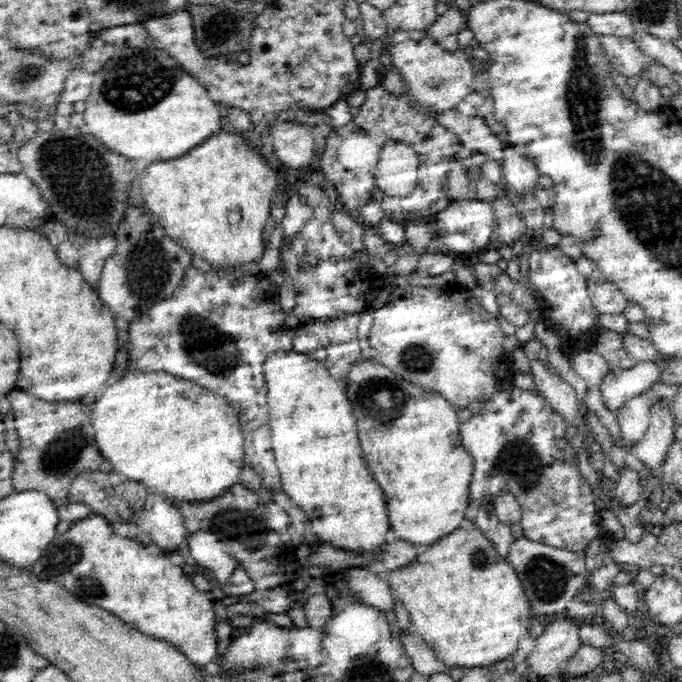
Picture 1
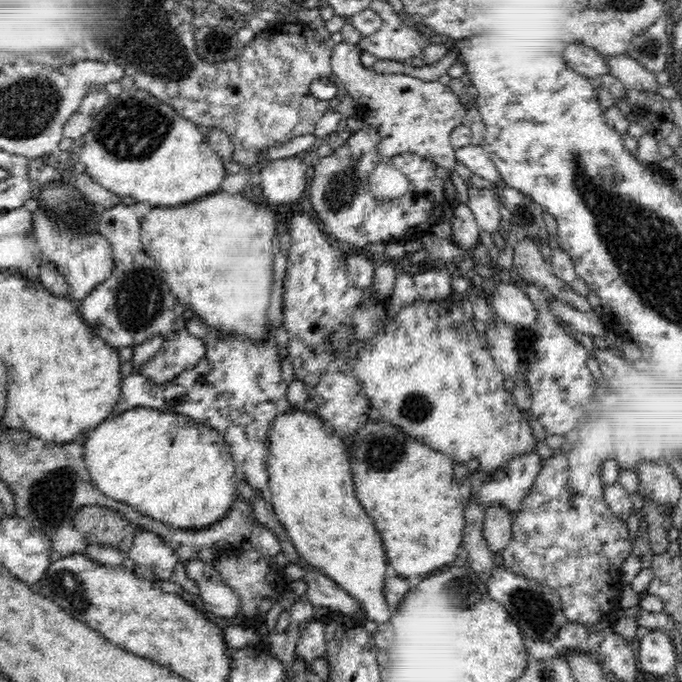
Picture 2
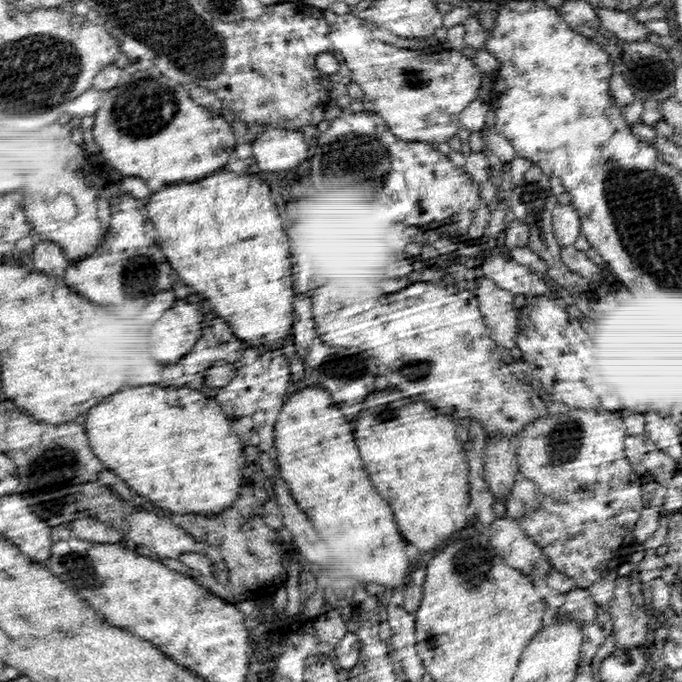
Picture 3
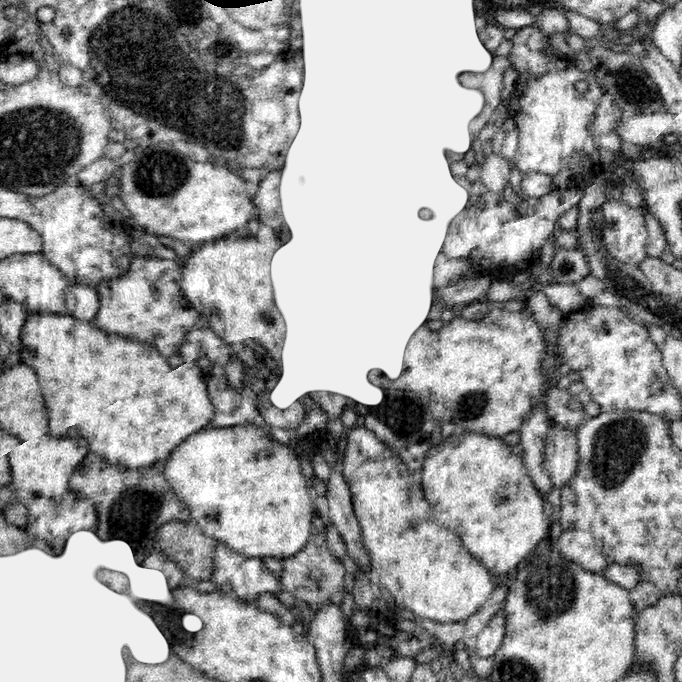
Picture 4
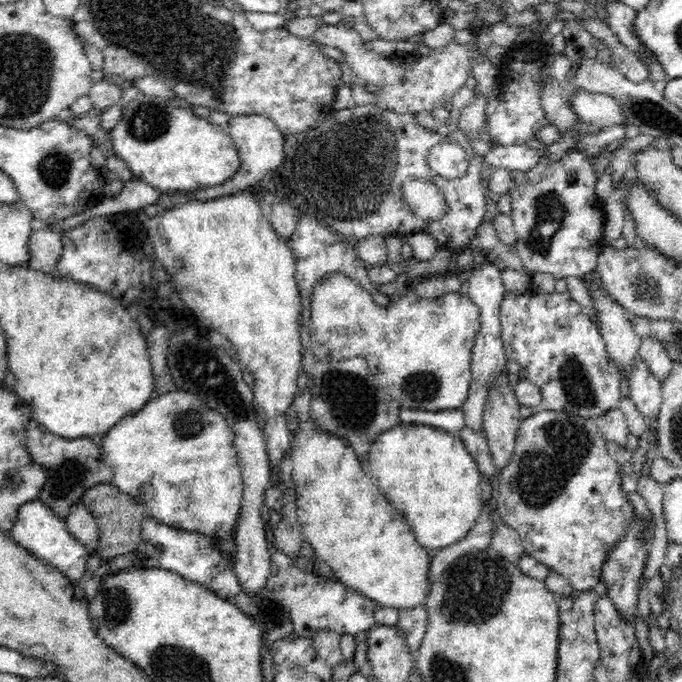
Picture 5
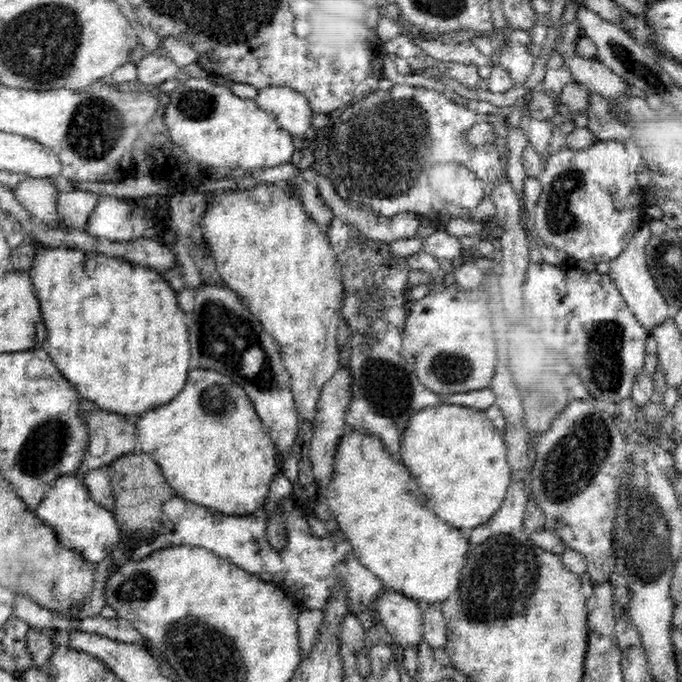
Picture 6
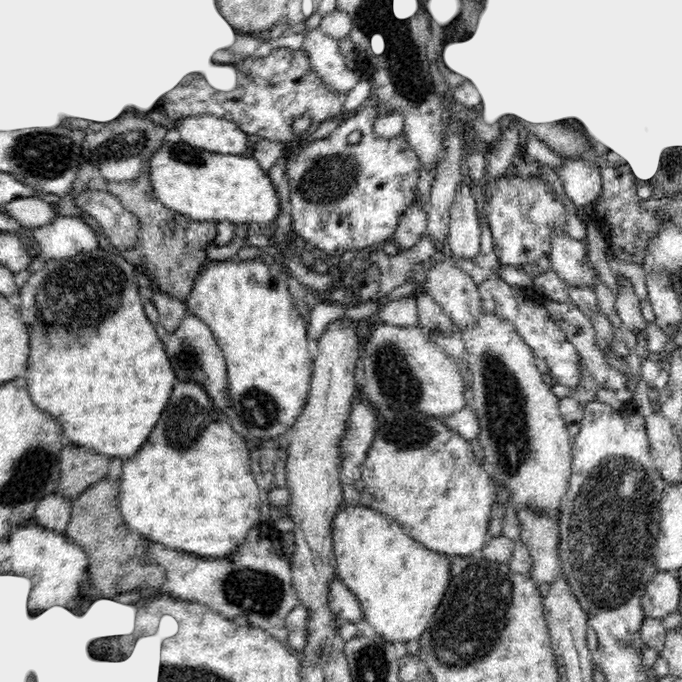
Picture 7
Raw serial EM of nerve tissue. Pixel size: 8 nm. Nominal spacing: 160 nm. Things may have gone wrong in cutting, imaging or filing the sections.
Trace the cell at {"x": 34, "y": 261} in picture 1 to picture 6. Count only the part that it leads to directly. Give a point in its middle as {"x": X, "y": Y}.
{"x": 115, "y": 331}

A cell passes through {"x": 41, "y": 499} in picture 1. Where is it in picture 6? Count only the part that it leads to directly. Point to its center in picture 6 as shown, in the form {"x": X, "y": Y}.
{"x": 68, "y": 509}

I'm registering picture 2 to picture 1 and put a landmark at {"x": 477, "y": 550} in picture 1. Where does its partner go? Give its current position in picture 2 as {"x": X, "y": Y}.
{"x": 462, "y": 583}

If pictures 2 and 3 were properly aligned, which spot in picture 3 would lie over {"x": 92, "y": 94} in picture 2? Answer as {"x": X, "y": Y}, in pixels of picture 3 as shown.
{"x": 105, "y": 60}

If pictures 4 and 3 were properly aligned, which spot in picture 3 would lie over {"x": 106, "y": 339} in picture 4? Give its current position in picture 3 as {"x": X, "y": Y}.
{"x": 62, "y": 297}

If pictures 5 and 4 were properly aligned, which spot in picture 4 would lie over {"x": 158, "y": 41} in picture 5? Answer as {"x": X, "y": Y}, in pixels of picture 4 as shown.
{"x": 166, "y": 101}

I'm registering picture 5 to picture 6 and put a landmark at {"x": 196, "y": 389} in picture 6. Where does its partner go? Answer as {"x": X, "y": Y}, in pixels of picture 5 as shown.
{"x": 165, "y": 418}

